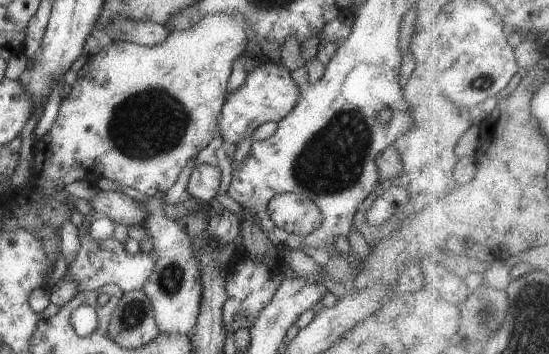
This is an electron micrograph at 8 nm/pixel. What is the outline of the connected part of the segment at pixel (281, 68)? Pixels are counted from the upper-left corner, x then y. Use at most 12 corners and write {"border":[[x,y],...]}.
{"border":[[282,63],[253,66],[226,94],[218,132],[236,146],[297,105]]}

